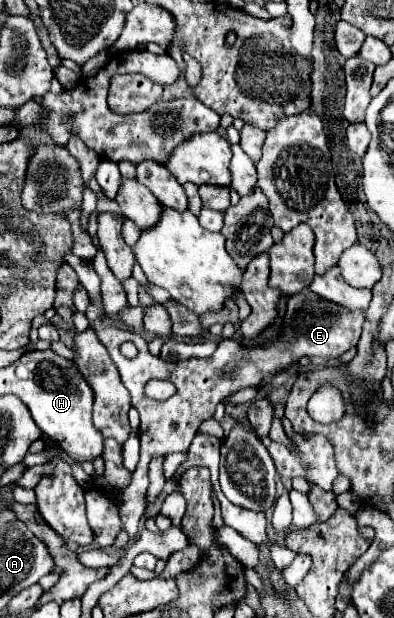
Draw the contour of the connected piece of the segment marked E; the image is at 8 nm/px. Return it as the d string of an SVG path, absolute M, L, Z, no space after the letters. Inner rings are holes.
M311 289L291 295L291 303L287 303L287 315L281 325L281 333L277 341L265 345L245 345L237 339L223 339L217 345L217 351L207 359L183 359L183 361L163 361L161 357L153 357L147 351L147 341L131 331L109 327L103 323L95 323L95 331L101 343L107 347L113 363L121 373L121 381L131 393L131 403L141 415L139 439L141 439L141 459L133 473L129 487L119 493L119 513L123 527L129 537L137 535L139 519L143 517L145 493L149 487L149 463L157 455L169 455L177 451L187 451L193 437L197 435L199 423L213 417L215 407L231 393L237 393L245 387L259 389L267 377L275 377L285 371L289 365L295 365L301 357L315 357L315 365L337 359L345 351L357 345L361 337L361 327L365 323L365 311L349 311L337 303L321 299ZM123 341L133 341L139 349L135 359L125 359L119 351ZM149 379L167 379L177 385L177 393L167 401L153 401L143 395L143 387Z

